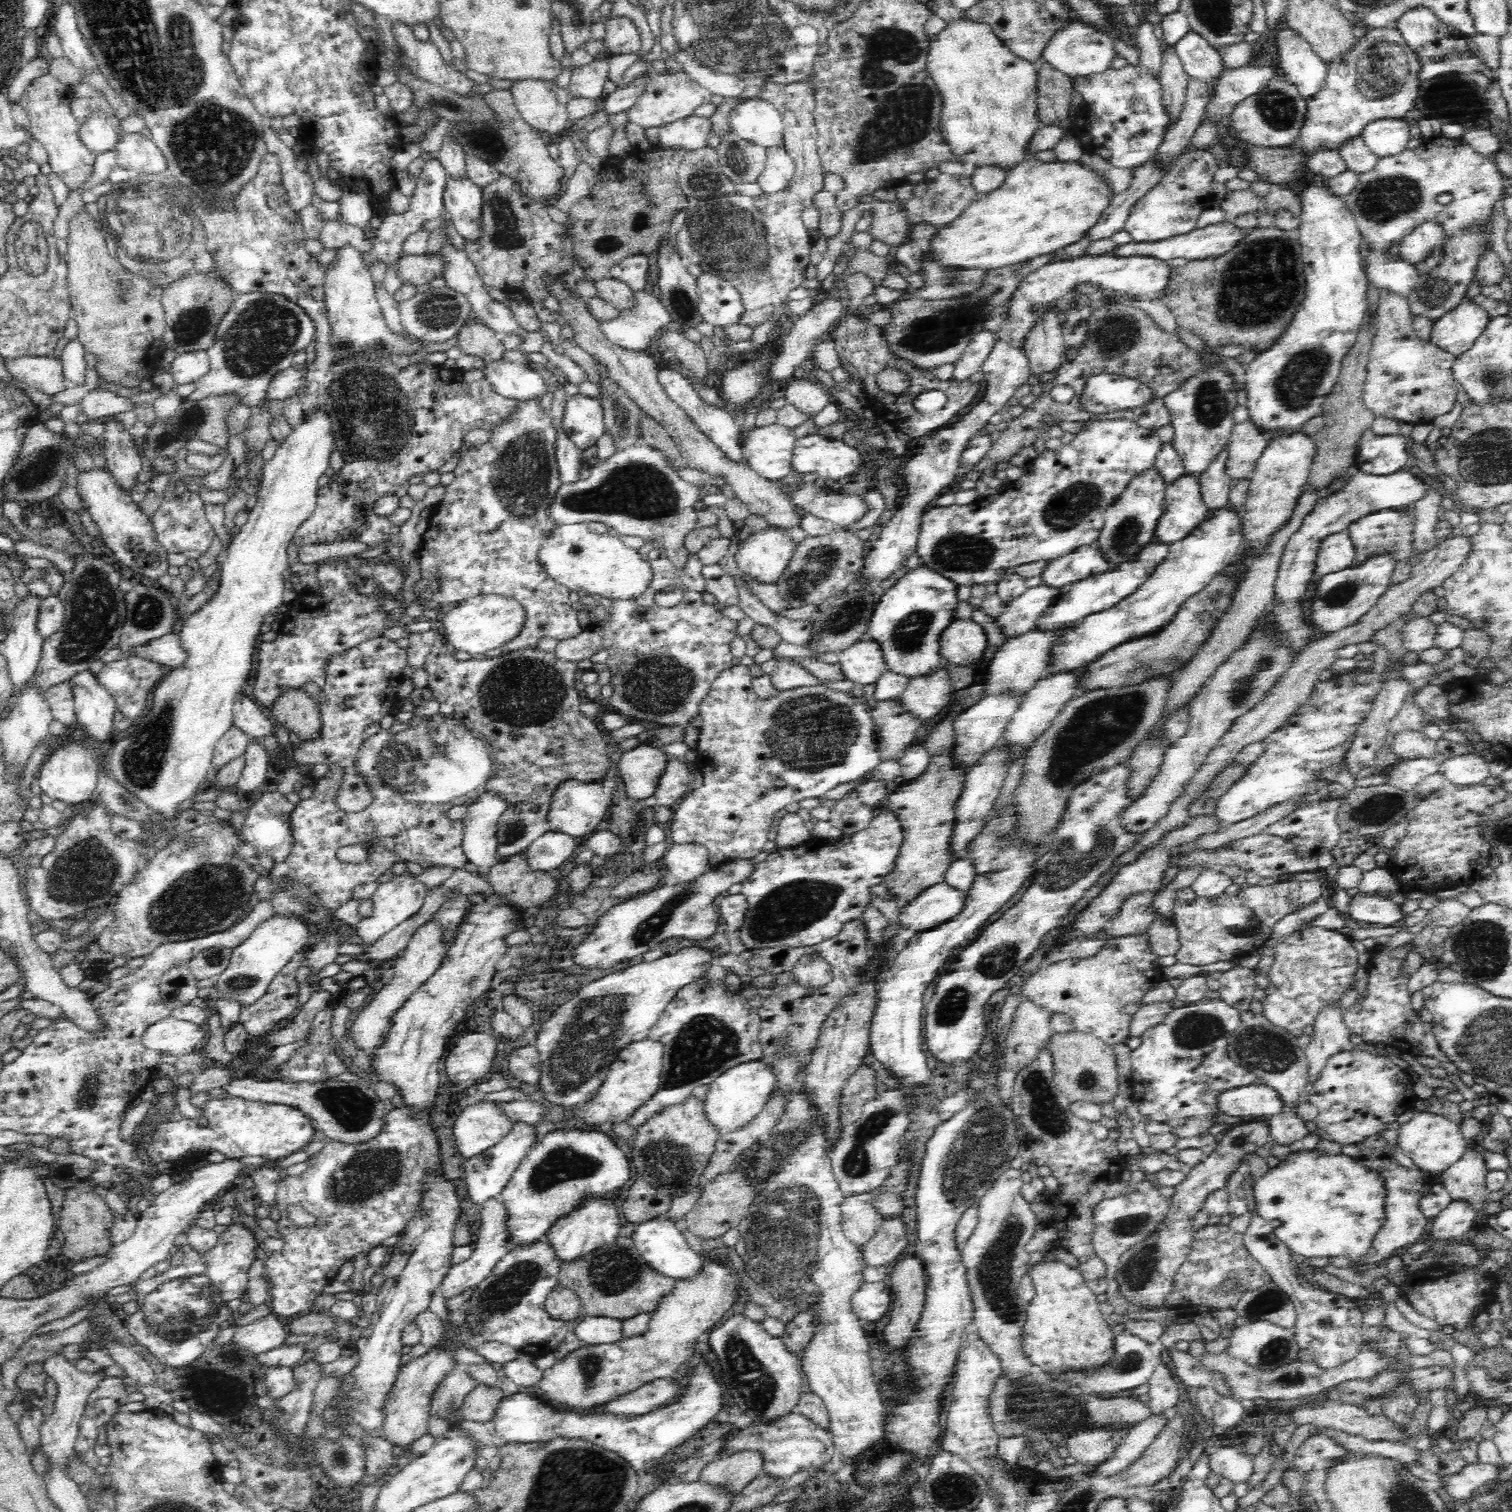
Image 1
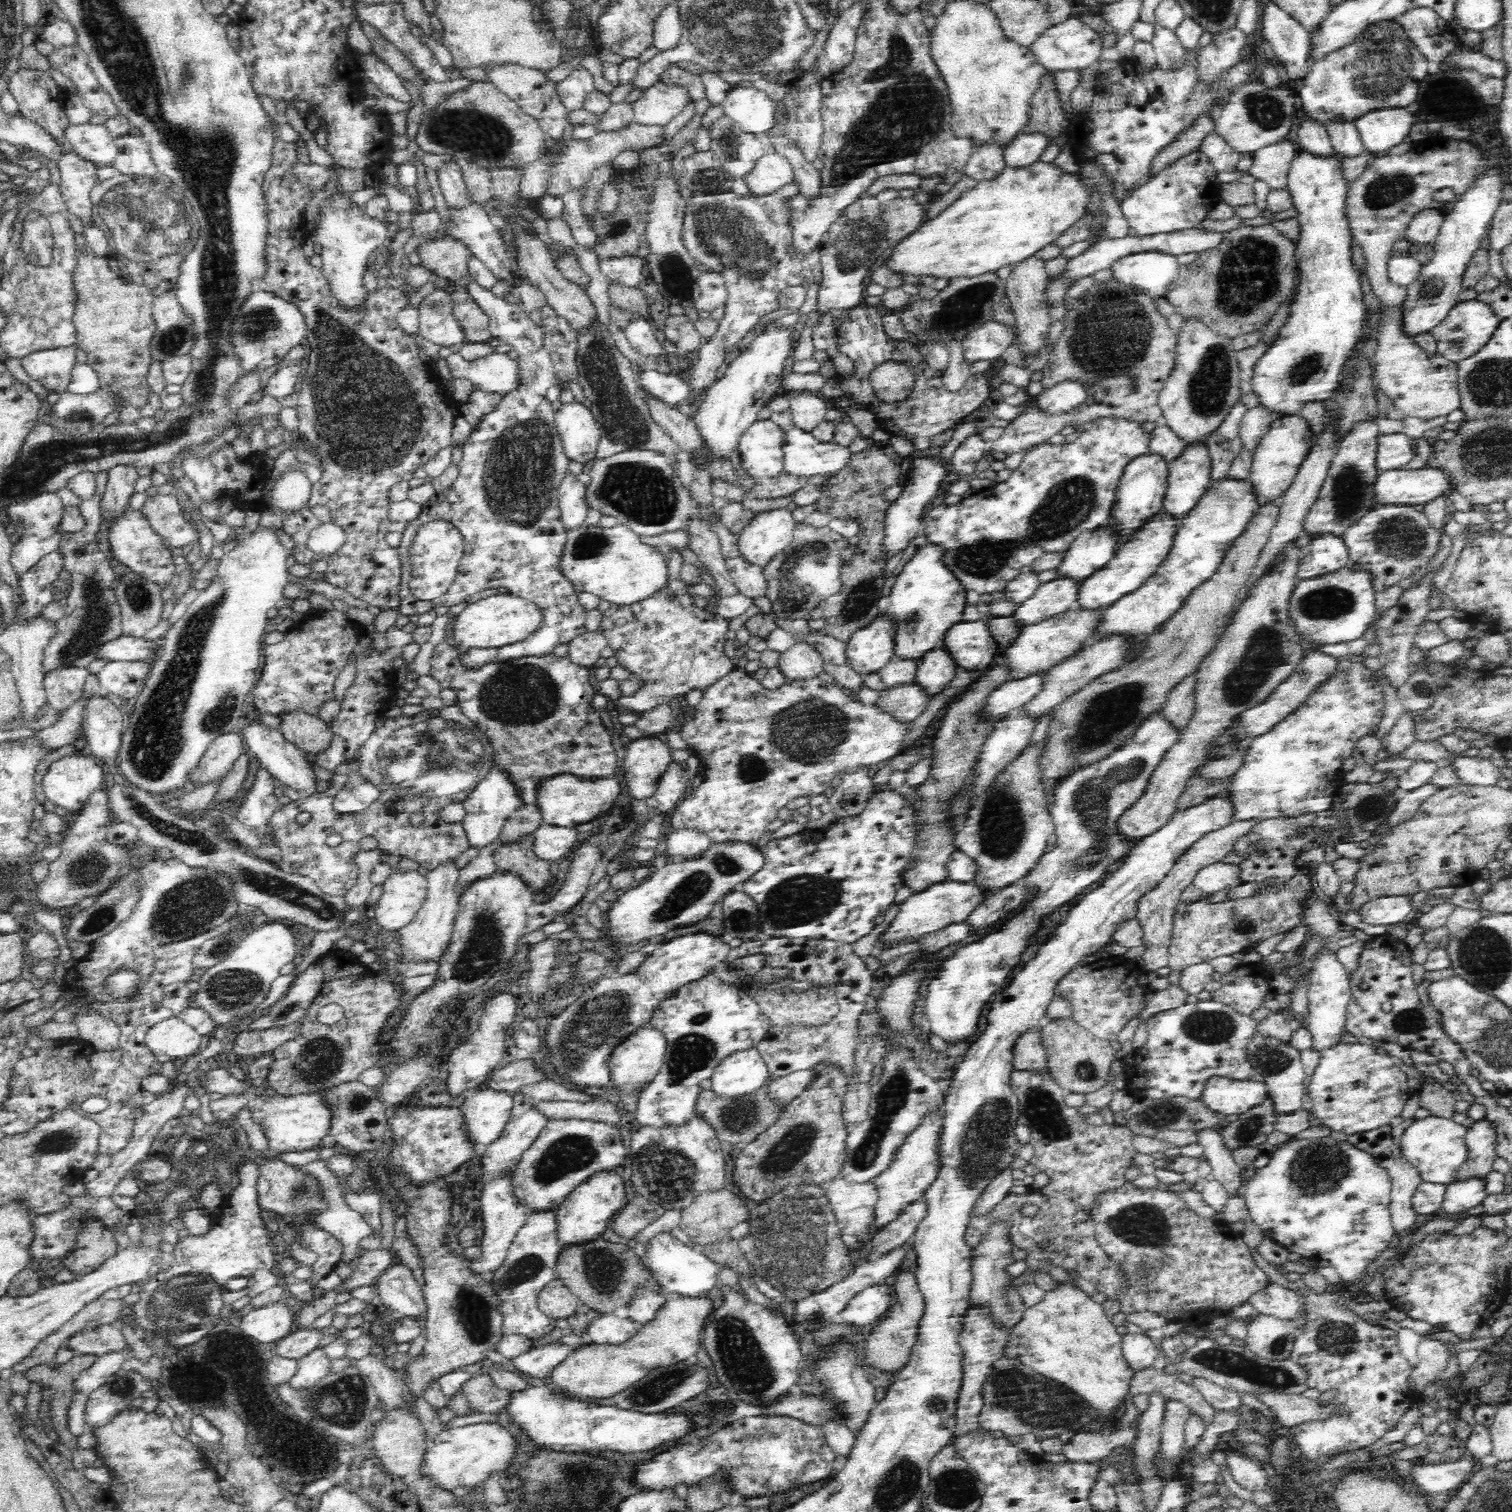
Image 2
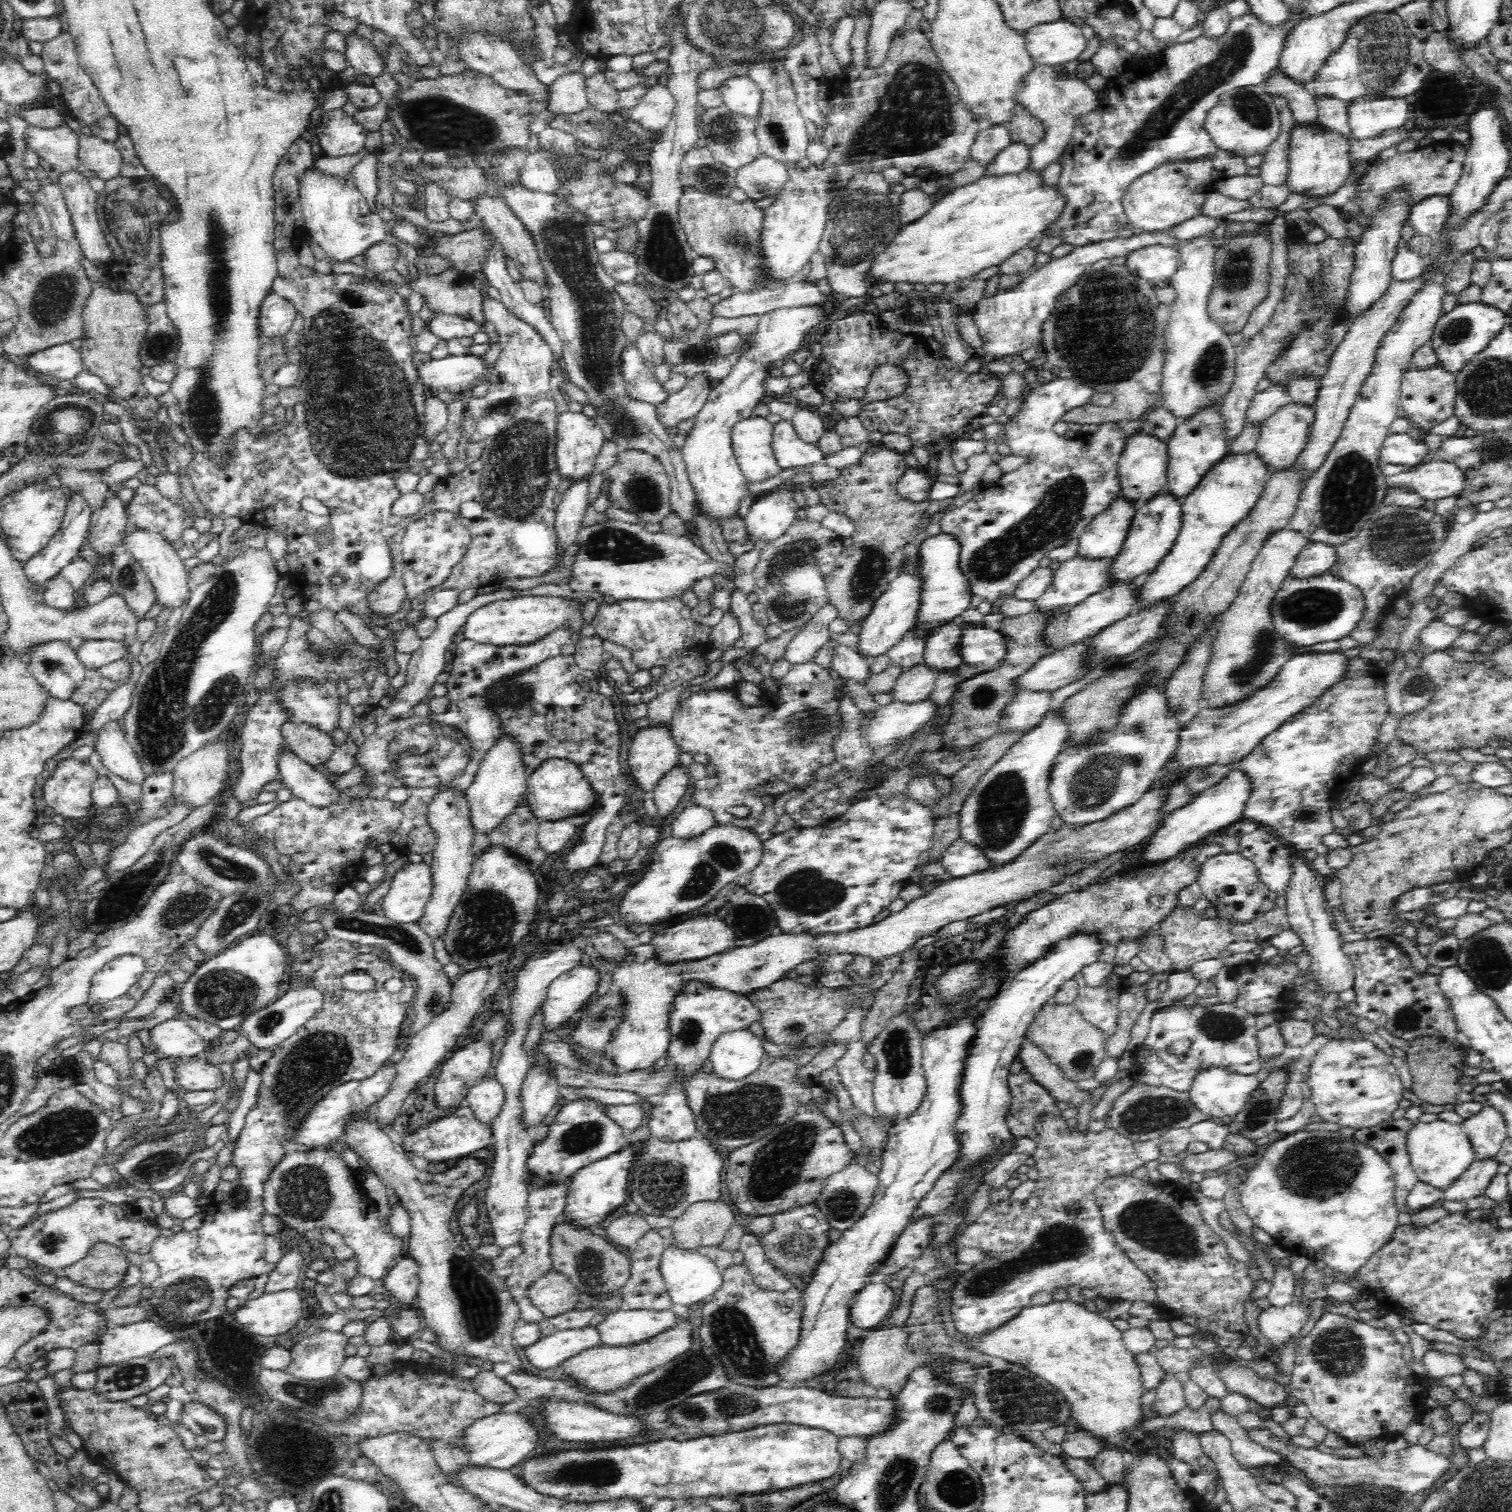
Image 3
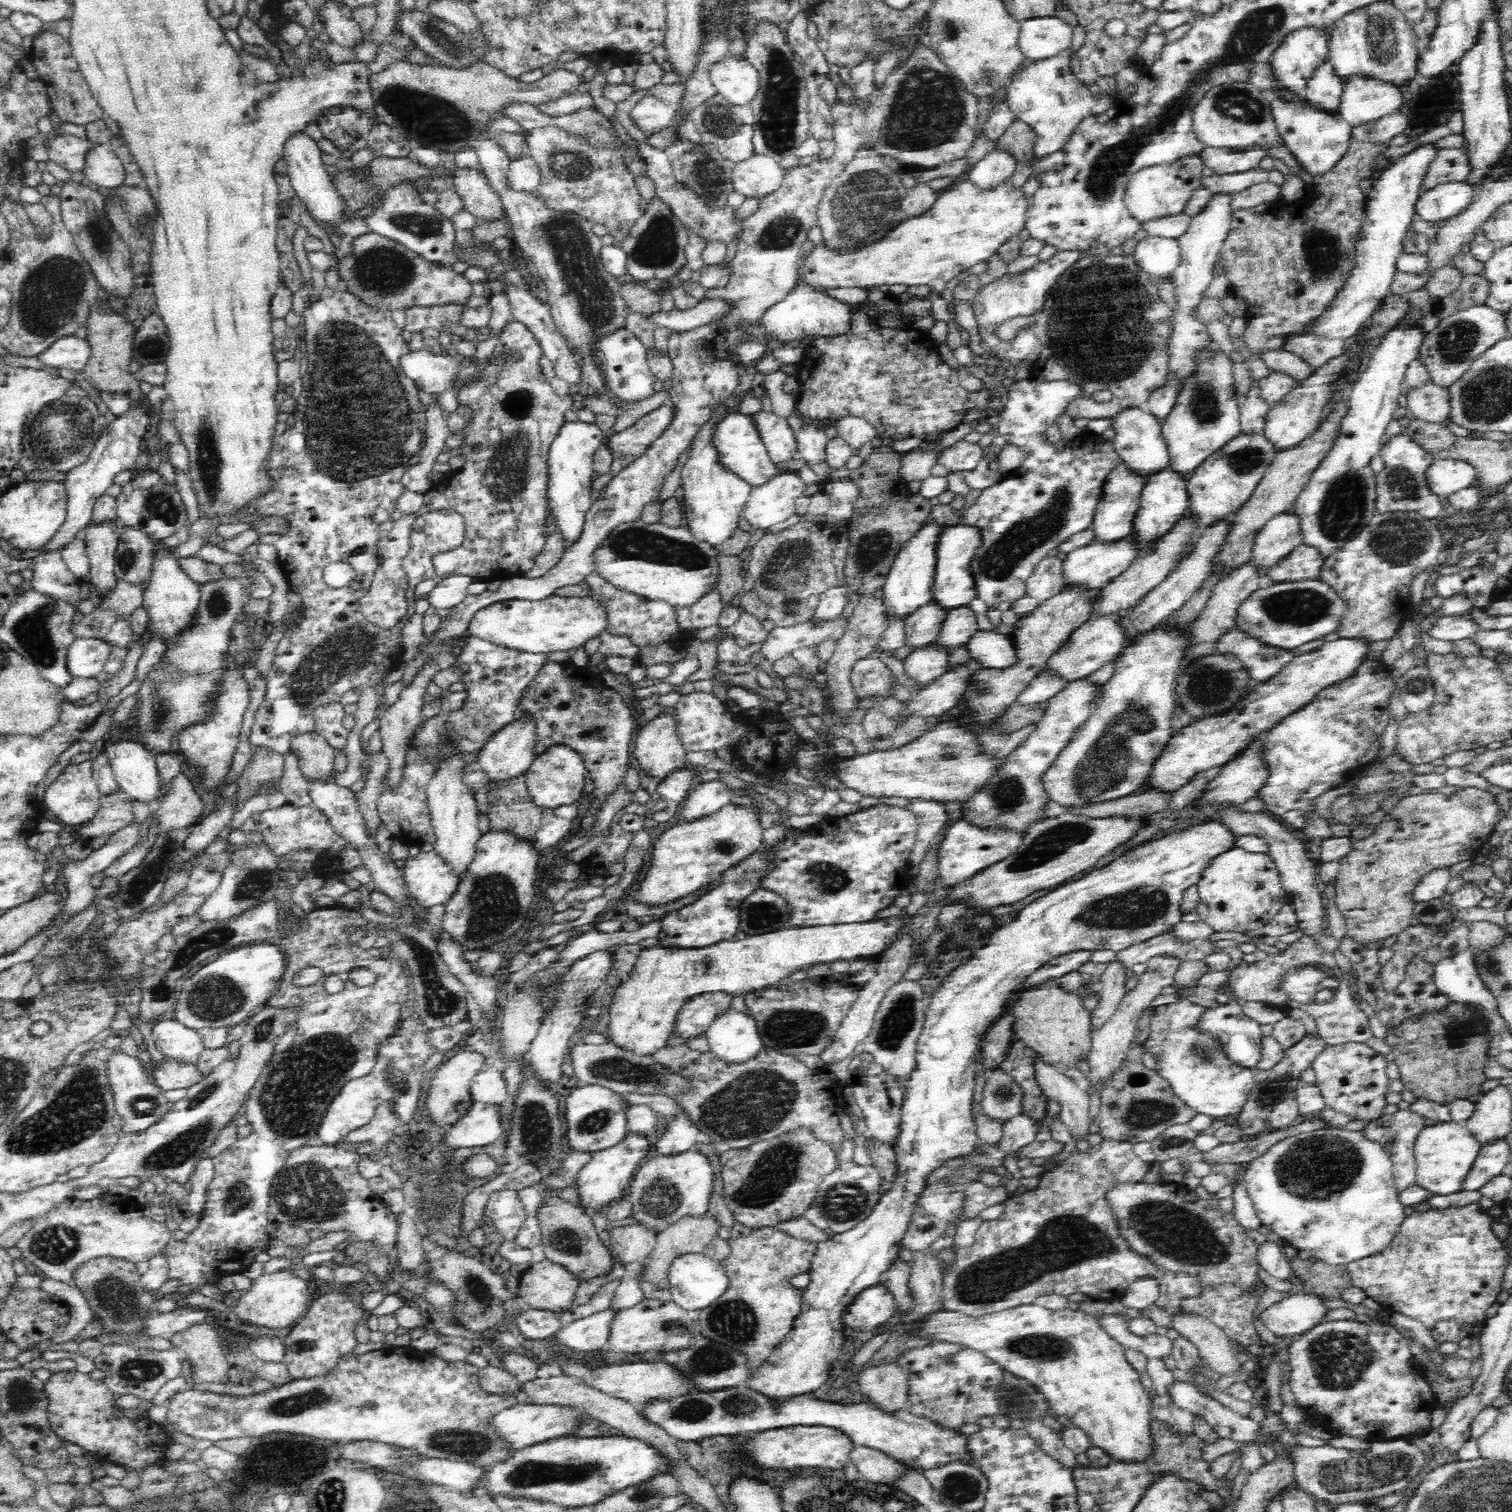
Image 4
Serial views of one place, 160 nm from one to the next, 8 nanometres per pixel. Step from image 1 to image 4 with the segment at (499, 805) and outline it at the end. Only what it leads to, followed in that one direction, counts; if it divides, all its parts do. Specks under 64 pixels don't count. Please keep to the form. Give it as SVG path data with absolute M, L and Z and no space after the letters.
M525 717L518 719L508 726L504 726L500 732L494 734L491 740L480 751L478 762L482 766L482 770L486 772L486 778L479 785L473 787L478 812L488 814L491 806L499 800L495 790L500 786L505 786L508 782L515 781L516 778L528 772L528 768L534 762L536 746L535 728L532 721L528 721Z

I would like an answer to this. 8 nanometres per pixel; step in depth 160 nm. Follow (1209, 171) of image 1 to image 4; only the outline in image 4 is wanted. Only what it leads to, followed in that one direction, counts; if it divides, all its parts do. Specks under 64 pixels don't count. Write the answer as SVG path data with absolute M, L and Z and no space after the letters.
M1200 155L1180 158L1171 164L1150 166L1132 174L1125 192L1124 202L1129 214L1140 225L1184 213L1192 194L1202 188L1205 163Z

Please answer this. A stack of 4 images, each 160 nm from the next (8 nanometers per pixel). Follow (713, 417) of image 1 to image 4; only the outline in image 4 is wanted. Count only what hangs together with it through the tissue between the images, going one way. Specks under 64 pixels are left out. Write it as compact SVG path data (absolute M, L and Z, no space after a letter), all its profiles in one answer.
M625 328L604 336L596 344L596 361L603 369L608 385L612 387L614 393L631 403L646 400L654 394L654 382L657 378L650 371L647 363L646 347L639 338Z

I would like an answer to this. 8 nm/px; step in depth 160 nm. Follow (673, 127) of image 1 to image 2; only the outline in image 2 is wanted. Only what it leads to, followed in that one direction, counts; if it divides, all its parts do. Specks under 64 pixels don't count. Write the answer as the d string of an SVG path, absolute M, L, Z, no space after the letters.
M633 123L628 126L628 129L620 130L619 132L596 134L590 139L577 140L571 138L568 142L560 144L559 164L553 169L552 178L548 182L546 193L552 195L563 196L573 188L584 188L584 184L592 170L596 170L608 162L612 162L620 152L628 151L642 151L645 149L652 149L661 146L667 142L665 138L666 127L644 127L643 125Z

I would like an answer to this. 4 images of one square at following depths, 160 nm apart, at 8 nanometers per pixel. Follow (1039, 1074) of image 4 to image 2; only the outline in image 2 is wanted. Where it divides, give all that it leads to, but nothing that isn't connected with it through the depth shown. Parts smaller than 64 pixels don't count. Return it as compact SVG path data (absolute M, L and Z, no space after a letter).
M1040 1026L1028 1028L1016 1040L1012 1050L1014 1071L1048 1069L1047 1051L1042 1045L1042 1029Z

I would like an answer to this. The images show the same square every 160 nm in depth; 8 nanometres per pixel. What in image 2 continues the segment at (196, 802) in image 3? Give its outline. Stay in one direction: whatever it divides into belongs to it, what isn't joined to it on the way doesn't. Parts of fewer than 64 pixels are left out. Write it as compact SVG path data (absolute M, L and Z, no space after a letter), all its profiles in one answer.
M235 731L218 736L210 744L210 748L207 748L206 754L202 756L196 770L192 772L190 782L204 784L219 776L226 775L244 752L246 752L246 744Z

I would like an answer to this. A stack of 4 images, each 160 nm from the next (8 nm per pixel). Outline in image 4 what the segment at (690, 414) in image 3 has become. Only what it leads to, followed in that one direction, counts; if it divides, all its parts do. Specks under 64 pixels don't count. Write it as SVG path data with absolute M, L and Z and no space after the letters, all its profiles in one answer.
M668 402L647 412L630 428L620 434L605 438L614 455L611 464L612 476L618 476L626 466L630 466L657 438L660 438L672 420L676 418L676 405Z

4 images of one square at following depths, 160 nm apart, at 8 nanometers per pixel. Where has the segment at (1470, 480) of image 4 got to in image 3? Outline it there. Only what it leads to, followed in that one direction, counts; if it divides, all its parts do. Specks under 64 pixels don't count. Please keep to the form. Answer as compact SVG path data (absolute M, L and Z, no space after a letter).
M1427 459L1419 465L1412 465L1406 472L1396 475L1388 475L1385 477L1385 485L1387 490L1403 490L1403 492L1411 492L1416 494L1428 505L1439 498L1446 498L1450 495L1460 497L1463 492L1465 483L1464 472L1451 462L1432 461Z

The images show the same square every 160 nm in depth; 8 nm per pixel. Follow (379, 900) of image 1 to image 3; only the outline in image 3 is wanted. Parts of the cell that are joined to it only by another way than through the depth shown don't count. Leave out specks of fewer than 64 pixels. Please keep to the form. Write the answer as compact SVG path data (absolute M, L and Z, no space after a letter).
M424 863L403 865L396 871L387 894L379 904L392 922L415 923L431 895L432 873Z

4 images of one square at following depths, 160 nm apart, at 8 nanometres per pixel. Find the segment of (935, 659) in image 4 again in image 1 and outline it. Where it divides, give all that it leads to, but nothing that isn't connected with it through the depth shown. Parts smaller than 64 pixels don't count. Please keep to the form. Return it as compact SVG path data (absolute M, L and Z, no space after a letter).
M899 700L877 703L871 709L877 736L877 753L881 762L896 760L916 738L922 721L908 715Z

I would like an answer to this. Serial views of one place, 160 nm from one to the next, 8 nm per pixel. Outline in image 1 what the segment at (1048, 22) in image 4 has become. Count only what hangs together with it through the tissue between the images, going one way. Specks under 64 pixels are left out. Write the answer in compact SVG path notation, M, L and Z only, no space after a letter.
M1073 20L1066 28L1056 32L1055 36L1050 38L1050 42L1042 54L1043 61L1052 64L1056 70L1060 70L1070 77L1086 77L1103 73L1112 66L1112 60L1116 56L1114 39L1094 30L1091 26Z

